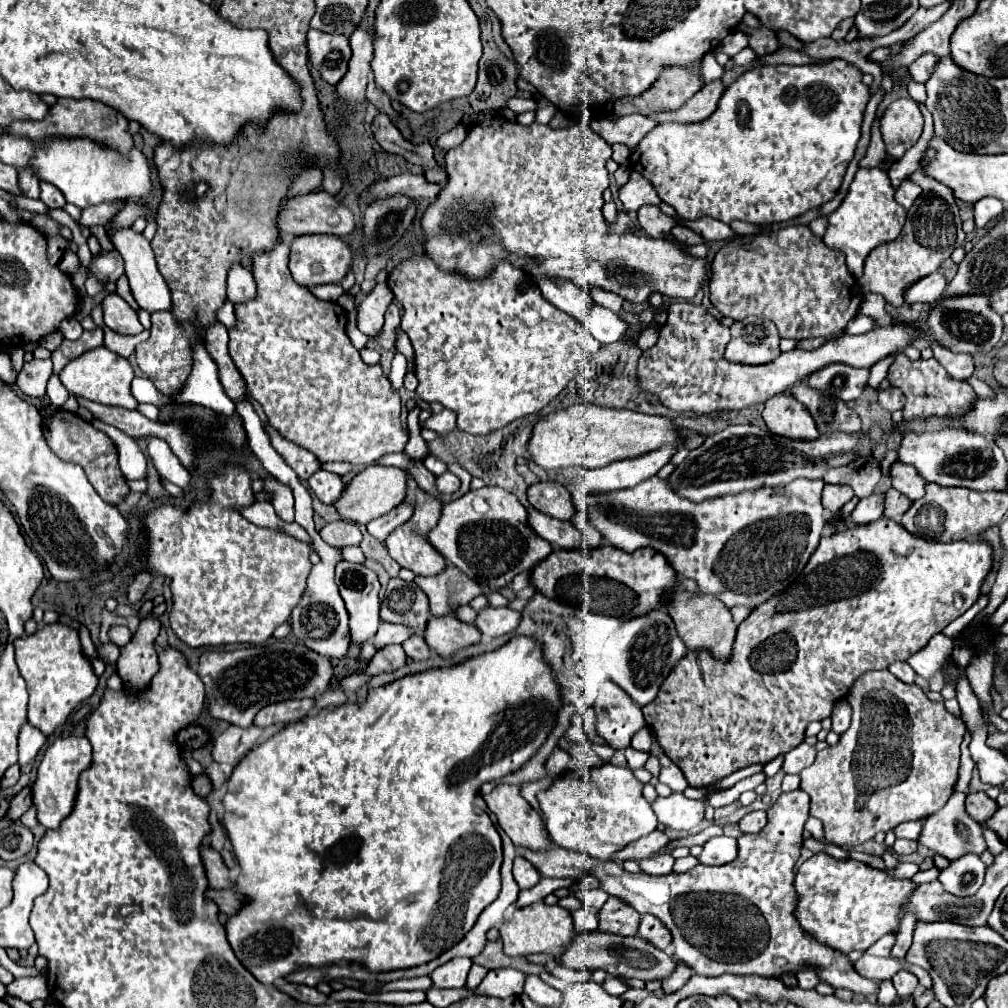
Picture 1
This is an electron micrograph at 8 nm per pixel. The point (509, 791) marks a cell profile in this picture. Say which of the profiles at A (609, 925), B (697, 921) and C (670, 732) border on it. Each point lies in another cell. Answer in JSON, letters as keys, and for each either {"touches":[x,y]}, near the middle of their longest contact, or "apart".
{"A":"apart","B":{"touches":[536,850]},"C":"apart"}

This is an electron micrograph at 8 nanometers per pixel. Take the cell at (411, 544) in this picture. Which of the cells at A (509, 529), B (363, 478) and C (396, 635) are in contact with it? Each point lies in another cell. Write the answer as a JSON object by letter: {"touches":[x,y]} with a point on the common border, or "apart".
{"A":{"touches":[433,529]},"B":{"touches":[406,486]},"C":"apart"}

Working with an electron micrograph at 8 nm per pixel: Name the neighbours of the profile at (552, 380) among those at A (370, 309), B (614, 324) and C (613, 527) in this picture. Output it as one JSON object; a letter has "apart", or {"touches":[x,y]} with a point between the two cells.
{"A":{"touches":[390,289]},"B":{"touches":[596,339]},"C":"apart"}

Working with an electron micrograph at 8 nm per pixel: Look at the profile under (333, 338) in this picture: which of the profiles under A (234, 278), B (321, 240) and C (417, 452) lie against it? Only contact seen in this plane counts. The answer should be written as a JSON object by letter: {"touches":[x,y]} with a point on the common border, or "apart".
{"A":{"touches":[256,290]},"B":{"touches":[291,274]},"C":{"touches":[407,441]}}

